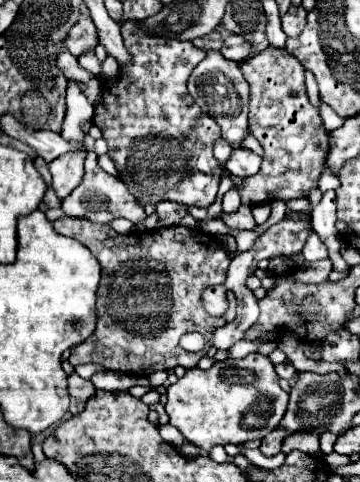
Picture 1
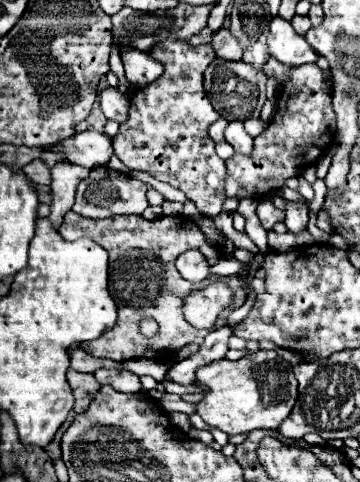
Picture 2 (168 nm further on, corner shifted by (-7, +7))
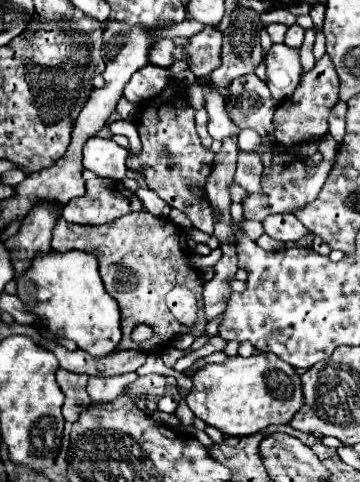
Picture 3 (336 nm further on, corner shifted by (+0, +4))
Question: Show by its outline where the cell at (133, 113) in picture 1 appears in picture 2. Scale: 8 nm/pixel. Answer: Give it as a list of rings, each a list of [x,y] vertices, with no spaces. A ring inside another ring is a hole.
[[[168,38],[164,42],[158,42],[148,52],[148,56],[154,58],[156,62],[160,62],[164,66],[164,72],[162,72],[162,76],[158,76],[158,80],[154,80],[152,84],[148,84],[144,88],[130,88],[130,92],[128,92],[130,112],[128,112],[128,120],[120,124],[118,134],[112,138],[114,152],[130,170],[148,172],[156,180],[162,180],[162,182],[182,190],[188,196],[188,200],[192,200],[204,216],[216,216],[222,212],[222,204],[226,200],[226,196],[224,196],[226,166],[224,166],[224,160],[216,156],[216,150],[214,150],[216,144],[208,136],[210,124],[216,122],[220,118],[220,114],[212,108],[208,94],[204,90],[204,84],[202,84],[204,70],[216,58],[216,54],[214,54],[212,46],[208,46],[208,44],[190,46],[186,40]]]

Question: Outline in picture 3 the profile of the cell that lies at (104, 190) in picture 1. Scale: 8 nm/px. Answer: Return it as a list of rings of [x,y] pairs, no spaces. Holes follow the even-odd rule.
[[[91,179],[87,181],[87,193],[73,199],[61,213],[67,223],[79,225],[105,225],[127,213],[141,211],[139,197],[125,189],[117,179]]]

